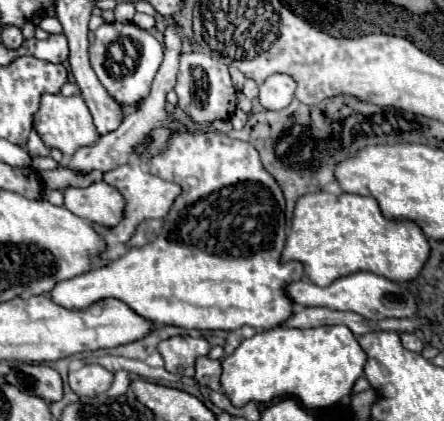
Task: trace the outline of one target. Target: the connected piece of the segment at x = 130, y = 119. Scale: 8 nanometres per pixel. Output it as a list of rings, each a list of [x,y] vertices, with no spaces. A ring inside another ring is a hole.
[[[176,18],[168,20],[166,24],[166,32],[164,32],[164,60],[160,64],[160,70],[154,78],[154,84],[152,84],[152,90],[150,90],[150,96],[144,98],[142,106],[136,110],[136,112],[130,112],[126,114],[124,122],[120,124],[120,128],[116,132],[110,132],[110,134],[104,134],[98,138],[98,142],[92,146],[92,148],[80,148],[72,160],[68,162],[68,168],[76,174],[90,174],[92,170],[112,170],[116,166],[122,166],[126,164],[130,158],[132,158],[132,150],[136,144],[140,144],[156,126],[170,126],[170,128],[182,128],[182,124],[186,124],[190,131],[212,131],[218,133],[225,133],[232,128],[230,122],[218,122],[218,124],[196,124],[190,118],[183,120],[172,120],[164,108],[166,104],[166,94],[174,88],[176,84],[176,72],[178,72],[178,58],[180,58],[180,52],[182,52],[182,28],[180,24],[176,22]]]

